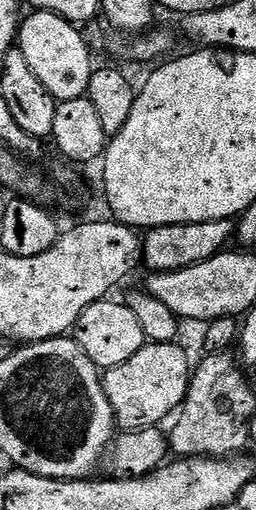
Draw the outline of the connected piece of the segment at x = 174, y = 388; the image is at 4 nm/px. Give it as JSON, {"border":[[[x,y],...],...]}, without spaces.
{"border":[[[148,342],[126,364],[118,364],[118,368],[110,368],[103,371],[102,381],[104,394],[112,405],[112,414],[116,418],[117,427],[121,431],[147,430],[161,425],[160,421],[171,419],[184,402],[188,391],[188,380],[190,377],[190,362],[184,355],[184,350],[176,342]]]}

